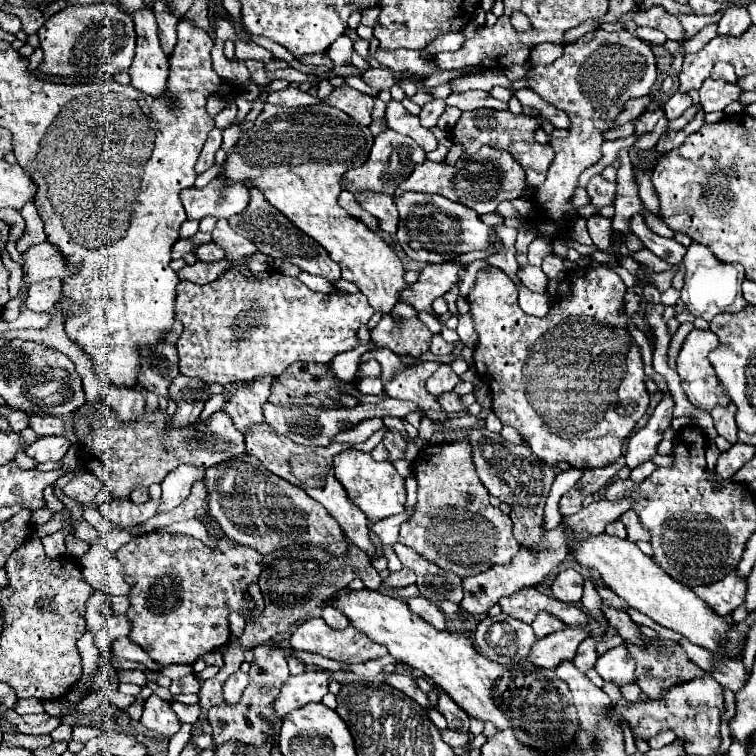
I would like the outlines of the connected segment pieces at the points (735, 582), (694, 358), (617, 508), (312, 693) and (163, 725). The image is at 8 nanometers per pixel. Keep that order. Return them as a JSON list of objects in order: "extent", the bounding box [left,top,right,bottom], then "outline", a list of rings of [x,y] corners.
[{"extent":[696,571,746,617],"outline":[[[732,571],[718,583],[696,587],[696,595],[704,603],[708,603],[708,607],[712,607],[712,611],[716,611],[716,615],[724,617],[724,615],[732,613],[744,601],[746,581],[738,579],[736,573]]]},{"extent":[678,329,730,411],"outline":[[[692,329],[692,331],[688,333],[682,349],[680,349],[680,355],[678,355],[678,375],[680,375],[680,379],[682,379],[682,389],[686,391],[688,399],[690,399],[694,405],[698,405],[698,407],[702,407],[702,409],[706,409],[706,411],[712,411],[712,409],[718,407],[718,405],[728,405],[728,403],[730,403],[728,397],[726,397],[726,393],[722,391],[718,379],[716,379],[714,367],[712,367],[710,361],[708,361],[708,353],[714,351],[716,347],[718,347],[718,337],[716,337],[710,329],[706,329],[706,331]]]},{"extent":[564,497,634,535],"outline":[[[620,497],[616,501],[600,499],[590,503],[576,515],[566,517],[564,527],[572,527],[576,533],[582,533],[582,535],[596,535],[596,533],[602,533],[608,523],[620,519],[620,515],[632,507],[634,507],[634,501],[628,497]]]},{"extent":[274,673,328,717],"outline":[[[302,673],[298,677],[288,677],[288,683],[284,683],[274,703],[276,715],[284,717],[308,703],[320,703],[326,693],[328,677],[322,673]]]},{"extent":[140,695,180,737],"outline":[[[156,695],[146,699],[144,713],[142,713],[140,721],[142,721],[144,727],[148,727],[152,731],[158,731],[166,737],[172,737],[180,729],[180,721],[178,721],[176,713],[170,709],[170,703],[162,701]]]}]

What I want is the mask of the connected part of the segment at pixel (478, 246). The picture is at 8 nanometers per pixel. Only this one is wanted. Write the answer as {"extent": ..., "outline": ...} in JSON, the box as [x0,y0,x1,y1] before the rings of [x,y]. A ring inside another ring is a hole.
{"extent":[396,193,504,263],"outline":[[[404,193],[398,201],[400,223],[396,231],[396,239],[406,251],[406,255],[414,261],[422,263],[448,263],[448,259],[458,257],[464,251],[486,251],[492,249],[492,255],[504,251],[502,239],[494,233],[490,225],[486,225],[480,215],[462,203],[454,203],[440,195],[426,193]],[[414,197],[434,197],[430,203],[414,203]]]}

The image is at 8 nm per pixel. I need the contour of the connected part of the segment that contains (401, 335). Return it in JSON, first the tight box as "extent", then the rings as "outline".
{"extent":[372,303,432,359],"outline":[[[396,303],[396,315],[400,319],[400,327],[396,327],[396,319],[382,319],[372,329],[372,341],[376,347],[386,347],[398,357],[418,359],[428,351],[432,333],[418,321],[414,307]]]}

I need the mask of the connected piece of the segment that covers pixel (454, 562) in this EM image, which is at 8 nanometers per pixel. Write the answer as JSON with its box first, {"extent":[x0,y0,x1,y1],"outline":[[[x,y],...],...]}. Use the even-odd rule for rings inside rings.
{"extent":[400,441,520,577],"outline":[[[466,441],[454,443],[436,443],[426,445],[418,451],[418,457],[412,461],[412,473],[418,481],[418,503],[414,515],[402,523],[400,527],[400,543],[412,547],[424,559],[436,563],[444,571],[452,571],[456,575],[472,577],[480,571],[486,571],[494,565],[510,563],[516,551],[520,551],[518,541],[512,537],[512,521],[504,515],[498,507],[492,507],[488,501],[488,489],[480,483],[472,457],[470,447]]]}

